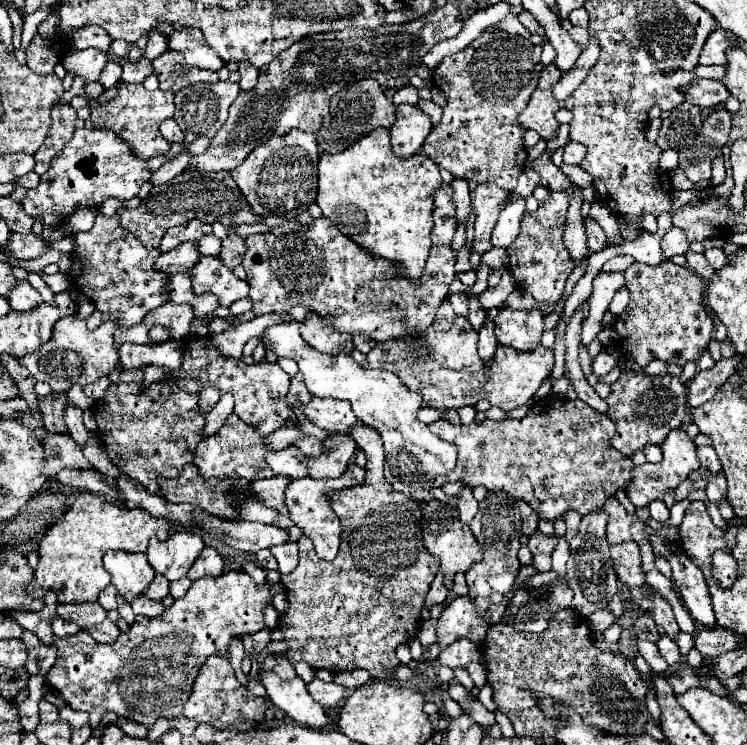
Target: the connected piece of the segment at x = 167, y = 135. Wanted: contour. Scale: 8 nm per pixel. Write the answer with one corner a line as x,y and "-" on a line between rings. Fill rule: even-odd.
166,119
160,123
160,131
164,135
164,139
168,139
168,143
184,143
184,133
178,127
178,123
174,119

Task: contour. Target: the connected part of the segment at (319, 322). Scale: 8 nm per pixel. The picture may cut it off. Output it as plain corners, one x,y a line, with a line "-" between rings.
308,313
306,321
300,327
302,331
302,339
306,343
310,343
314,349
324,351
328,355
338,355
340,351
350,353
354,351
352,345
352,337
346,333
336,333
330,323
322,317
318,317
316,313

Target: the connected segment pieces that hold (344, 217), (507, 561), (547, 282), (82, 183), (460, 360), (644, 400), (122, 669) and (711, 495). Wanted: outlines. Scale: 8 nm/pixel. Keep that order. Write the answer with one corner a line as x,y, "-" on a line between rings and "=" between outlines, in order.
374,129
368,137
360,139
350,149
336,153
336,155
320,155
318,163
318,205
326,219
332,221
346,237
354,243
362,245
372,257
388,259
400,269
396,271
398,277
420,279
428,251
430,251
430,231
434,227
432,209
434,209
434,191
444,185
438,165
422,153
410,159
398,159
390,147
390,131
388,129
=
488,491
488,495
480,501
478,513
474,515
470,529
478,543
482,545
484,559
478,565
472,565
470,571
466,571
466,583
468,583
468,597
472,597
476,613
480,617
486,615
488,607
494,603
500,603
502,597
510,591
518,569
518,549
520,549
520,535
522,535
522,515
518,509
518,499
508,495
506,491
=
550,191
550,197
538,205
536,211
522,215
522,227
516,241
506,249
508,251
508,271
516,279
522,291
530,293
536,301
556,303
562,293
568,275
572,273
570,255
566,253
562,231
566,227
566,213
570,207
570,191
=
76,129
64,149
50,161
50,167
40,175
36,189
28,189
22,199
24,211
40,219
44,227
62,225
78,207
100,207
106,199
132,199
152,173
146,161
140,161
130,153
126,141
122,141
110,129
=
444,301
434,317
434,323
426,331
406,333
402,337
376,343
376,347
362,361
362,367
364,369
384,369
384,371
398,375
410,391
422,393
424,407
434,407
434,409
444,411
444,409
460,409
466,405
474,407
480,399
488,399
492,405
500,407
502,411
512,411
512,409
522,407
530,397
534,397
534,393
538,391
542,381
552,373
554,351
538,345
538,349
522,353
522,351
516,351
516,349
510,349
510,347
504,347
498,343
492,363
484,365
484,361
478,357
478,333
474,331
474,327
470,325
470,321
466,317
456,315
452,305
448,301
=
622,371
620,379
612,383
610,395
606,399
608,411
606,415
616,425
616,435
610,441
610,447
618,449
624,455
632,455
646,445
662,445
666,435
674,429
680,429
686,421
686,407
688,407
688,391
686,385
674,377
648,377
646,373
638,371
=
230,571
218,579
204,577
194,581
186,595
166,607
160,617
150,619
136,615
128,633
120,635
120,629
106,617
100,625
88,629
96,641
82,629
68,635
74,631
74,623
54,617
52,631
56,635
54,645
58,647
58,657
46,681
72,709
90,715
92,729
98,729
104,713
116,713
148,727
152,727
158,717
180,717
182,705
206,659
210,655
224,657
230,639
264,629
264,607
280,591
280,581
256,585
244,571
=
722,471
718,475
712,475
712,479
708,481
706,495
708,495
708,501
714,505
720,505
720,501
726,499
726,477

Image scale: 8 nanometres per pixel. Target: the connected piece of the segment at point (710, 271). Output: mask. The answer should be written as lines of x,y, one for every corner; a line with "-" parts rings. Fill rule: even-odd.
688,251
686,253
686,261
688,261
688,267
694,273
698,273
704,281
708,281
710,277
714,277
714,273
716,273
716,269
706,261
704,253
692,253
692,251

